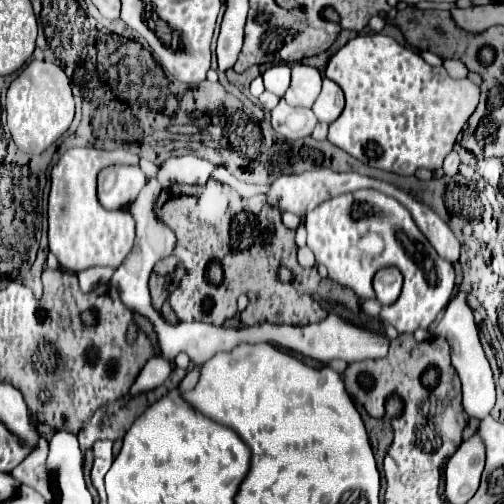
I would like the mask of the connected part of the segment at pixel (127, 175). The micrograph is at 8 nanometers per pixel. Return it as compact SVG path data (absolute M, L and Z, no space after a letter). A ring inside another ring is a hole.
M108 166L98 174L98 200L106 210L126 208L144 184L146 176L140 166Z

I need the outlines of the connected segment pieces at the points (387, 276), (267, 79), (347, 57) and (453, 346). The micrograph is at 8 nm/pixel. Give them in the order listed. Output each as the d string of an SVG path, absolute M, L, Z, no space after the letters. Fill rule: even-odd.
M382 268L374 276L374 292L380 304L394 304L402 290L402 274L398 268Z
M284 62L274 64L264 70L262 78L264 78L264 86L268 92L284 96L284 92L288 90L288 84L290 84L290 66Z
M362 34L352 38L330 58L326 76L346 94L346 108L340 118L330 124L328 140L364 164L400 176L412 176L418 168L442 168L446 154L452 150L480 99L480 86L472 84L467 77L462 80L450 78L444 66L434 68L426 64L414 50L404 48L384 34ZM434 124L440 126L440 132L434 132Z
M456 296L444 310L444 316L440 318L438 326L433 333L434 337L446 338L450 344L450 356L452 356L452 366L456 368L460 380L462 380L462 396L464 396L464 410L468 416L484 420L490 410L494 408L496 400L496 390L494 390L494 378L492 370L488 364L488 358L482 350L482 344L478 340L478 330L476 322L472 316L470 306L466 304L464 296Z

